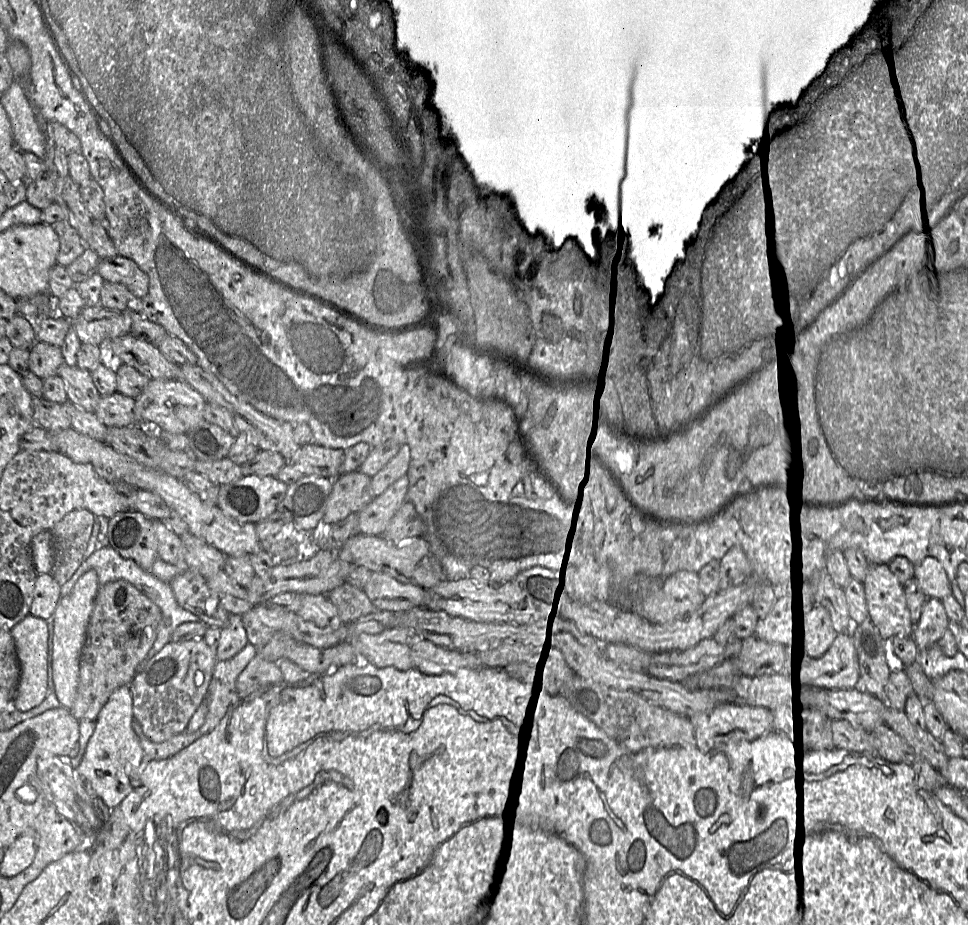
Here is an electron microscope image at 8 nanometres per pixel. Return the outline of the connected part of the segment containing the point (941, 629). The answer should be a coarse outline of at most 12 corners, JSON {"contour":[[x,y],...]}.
{"contour":[[928,598],[913,639],[922,652],[937,645],[947,629],[943,603]]}

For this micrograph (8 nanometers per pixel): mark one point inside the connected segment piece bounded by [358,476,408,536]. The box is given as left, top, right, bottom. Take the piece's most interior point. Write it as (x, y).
(374, 517)

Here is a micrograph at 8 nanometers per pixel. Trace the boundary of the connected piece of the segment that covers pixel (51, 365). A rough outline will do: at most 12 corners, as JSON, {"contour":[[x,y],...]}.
{"contour":[[37,341],[29,370],[41,379],[58,374],[65,361],[59,346]]}

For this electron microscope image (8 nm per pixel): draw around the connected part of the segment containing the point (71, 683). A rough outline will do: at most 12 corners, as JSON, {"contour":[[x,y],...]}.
{"contour":[[88,570],[54,617],[53,678],[61,706],[75,701],[80,658],[100,588]]}

